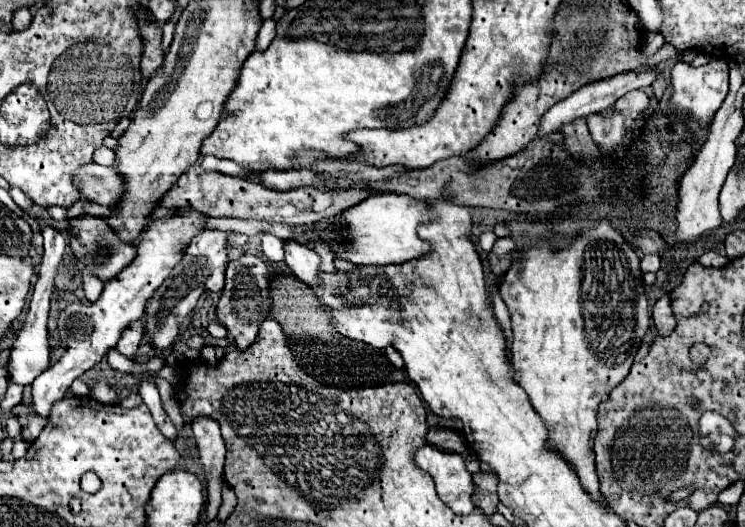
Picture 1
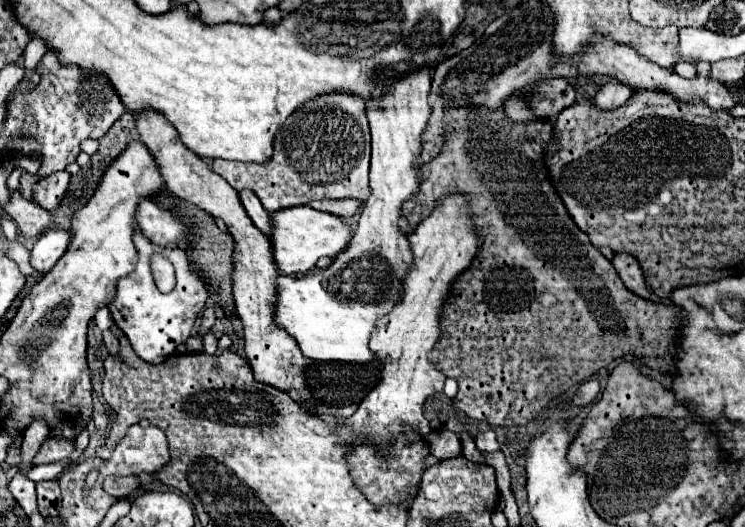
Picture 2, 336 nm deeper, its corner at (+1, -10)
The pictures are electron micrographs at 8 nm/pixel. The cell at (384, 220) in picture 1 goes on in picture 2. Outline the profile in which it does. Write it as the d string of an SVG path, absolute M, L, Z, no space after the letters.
M288 207L272 215L274 223L274 261L280 271L286 275L306 275L312 271L320 257L336 257L338 253L346 251L352 241L352 227L346 219L338 215L330 215L324 211L316 211L310 207Z

